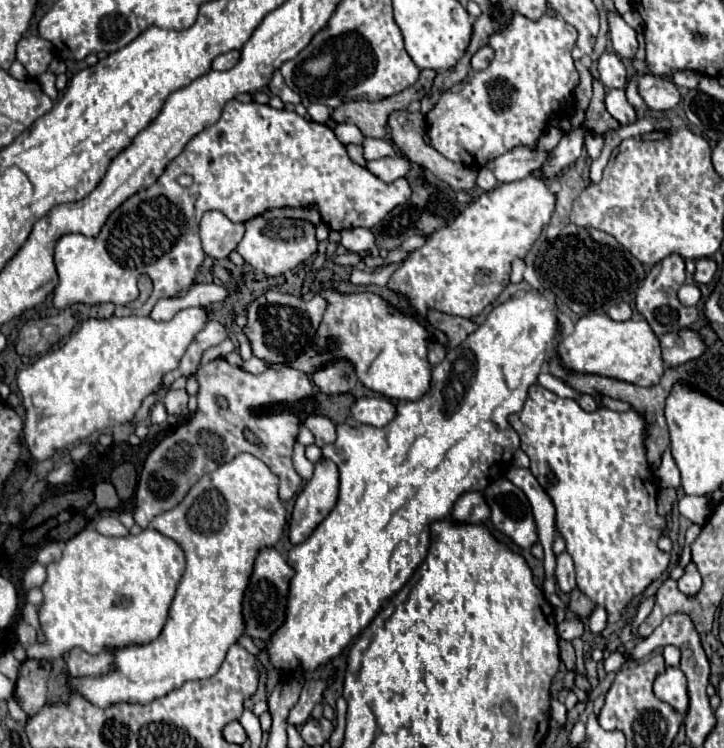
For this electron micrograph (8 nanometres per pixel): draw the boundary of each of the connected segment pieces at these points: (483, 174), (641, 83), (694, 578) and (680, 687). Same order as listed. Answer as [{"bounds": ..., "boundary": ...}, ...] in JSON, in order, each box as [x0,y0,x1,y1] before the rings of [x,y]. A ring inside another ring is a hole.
[{"bounds":[476,168,498,190],"boundary":[[[482,168],[480,172],[478,172],[478,178],[476,178],[476,186],[478,188],[482,188],[482,190],[492,190],[494,186],[498,184],[498,180],[494,178],[494,174],[488,170],[488,168]]]},{"bounds":[638,74,680,110],"boundary":[[[646,74],[638,78],[638,92],[652,110],[670,110],[680,102],[680,90],[670,78]]]},{"bounds":[676,562,702,592],"boundary":[[[690,562],[684,568],[684,574],[682,574],[682,578],[676,584],[678,584],[678,590],[682,590],[682,592],[686,592],[686,590],[700,590],[702,588],[702,576],[700,576],[700,572],[698,572],[694,562]]]},{"bounds":[654,668,688,714],"boundary":[[[666,668],[662,674],[656,676],[654,680],[654,694],[668,702],[674,710],[680,714],[686,714],[688,706],[688,694],[686,694],[686,676],[682,674],[680,668]]]}]

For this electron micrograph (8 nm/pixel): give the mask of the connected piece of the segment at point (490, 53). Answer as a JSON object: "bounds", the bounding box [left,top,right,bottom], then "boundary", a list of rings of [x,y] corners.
{"bounds":[472,44,494,70],"boundary":[[[486,44],[472,56],[472,68],[474,70],[484,70],[492,58],[494,58],[494,50],[492,50],[490,44]]]}

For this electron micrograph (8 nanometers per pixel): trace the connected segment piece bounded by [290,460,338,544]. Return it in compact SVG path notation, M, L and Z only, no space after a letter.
M332 460L316 462L314 476L296 498L290 520L290 542L304 542L338 500L338 470Z

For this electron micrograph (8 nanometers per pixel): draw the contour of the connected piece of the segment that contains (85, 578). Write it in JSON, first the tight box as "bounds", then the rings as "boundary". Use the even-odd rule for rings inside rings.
{"bounds":[28,526,184,660],"boundary":[[[86,526],[62,548],[60,562],[48,566],[48,578],[42,586],[44,606],[40,608],[40,626],[46,634],[44,644],[28,646],[28,658],[56,660],[70,648],[82,648],[88,654],[102,654],[106,650],[126,648],[134,644],[148,644],[162,632],[170,602],[184,572],[184,550],[172,538],[158,530],[146,528],[140,534],[108,538]]]}

